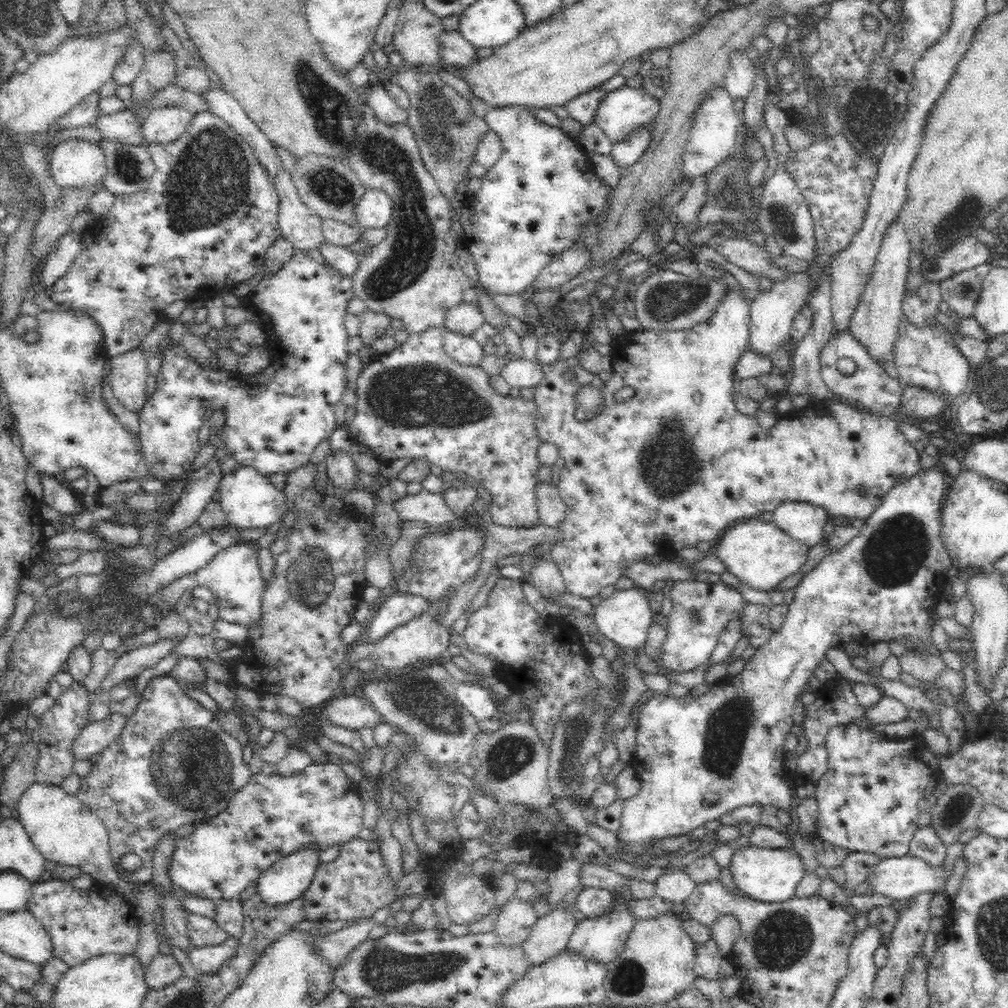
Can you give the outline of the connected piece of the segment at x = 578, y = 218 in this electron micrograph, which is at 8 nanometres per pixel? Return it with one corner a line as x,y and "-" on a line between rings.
490,106
485,121
500,137
503,151
498,162
482,177
481,188
473,194
470,206
462,206
458,212
458,220
463,228
463,237
467,238
464,239
464,247
473,256
479,286
490,295
520,294
534,284
535,278
549,262
572,246
580,236
582,224
595,220
612,191
594,175
586,153
573,136
534,118
525,107

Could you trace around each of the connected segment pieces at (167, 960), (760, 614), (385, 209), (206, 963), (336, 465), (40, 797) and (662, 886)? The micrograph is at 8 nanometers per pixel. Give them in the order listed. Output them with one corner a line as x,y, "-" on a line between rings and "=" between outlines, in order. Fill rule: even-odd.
158,953
144,970
144,983
148,990
160,990
170,986
182,976
182,967
172,956
=
745,602
744,615
741,616
743,644
750,644
757,649
769,641
773,633
768,616
769,611
762,604
=
367,188
355,206
357,221
365,228
385,228
392,211
392,199
380,189
=
229,937
224,944
218,946
195,948
192,945
189,957
198,973
211,975
216,974
237,952
238,941
=
349,451
330,453
325,461
328,466
328,480
336,492
347,493
352,490
362,489
357,484
357,469
=
36,781
20,796
17,810
30,841
46,860
79,867
85,874
89,874
96,884
105,884
124,900
131,904
134,902
131,884
126,884
118,877
104,823
78,800
77,795
66,792
61,785
40,784
=
676,870
670,874
660,875
655,881
656,895
674,902
678,907
682,907
682,903
693,894
696,884
688,877
684,870

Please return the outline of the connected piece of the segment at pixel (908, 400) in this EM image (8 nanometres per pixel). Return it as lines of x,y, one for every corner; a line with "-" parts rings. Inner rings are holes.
913,385
903,386
901,407
910,416
927,419
941,414
948,404
950,403
944,395

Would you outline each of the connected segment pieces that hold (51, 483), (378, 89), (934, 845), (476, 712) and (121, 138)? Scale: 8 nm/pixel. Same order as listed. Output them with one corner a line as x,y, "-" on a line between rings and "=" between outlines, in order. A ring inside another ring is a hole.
41,476
43,486
42,502
54,508
61,516
74,515
79,508
76,493
63,479
=
374,82
366,101
375,112
378,121
399,124
399,122
404,122
408,118
407,111
403,111
402,108
398,107
382,82
=
934,828
918,829
910,842
909,856
924,860
932,867
944,865
946,850
=
456,683
457,700
478,721
491,719
497,713
497,704
485,687
474,683
=
124,109
109,115
97,117
99,139
121,142
125,145
145,144
143,122
138,121
134,112

